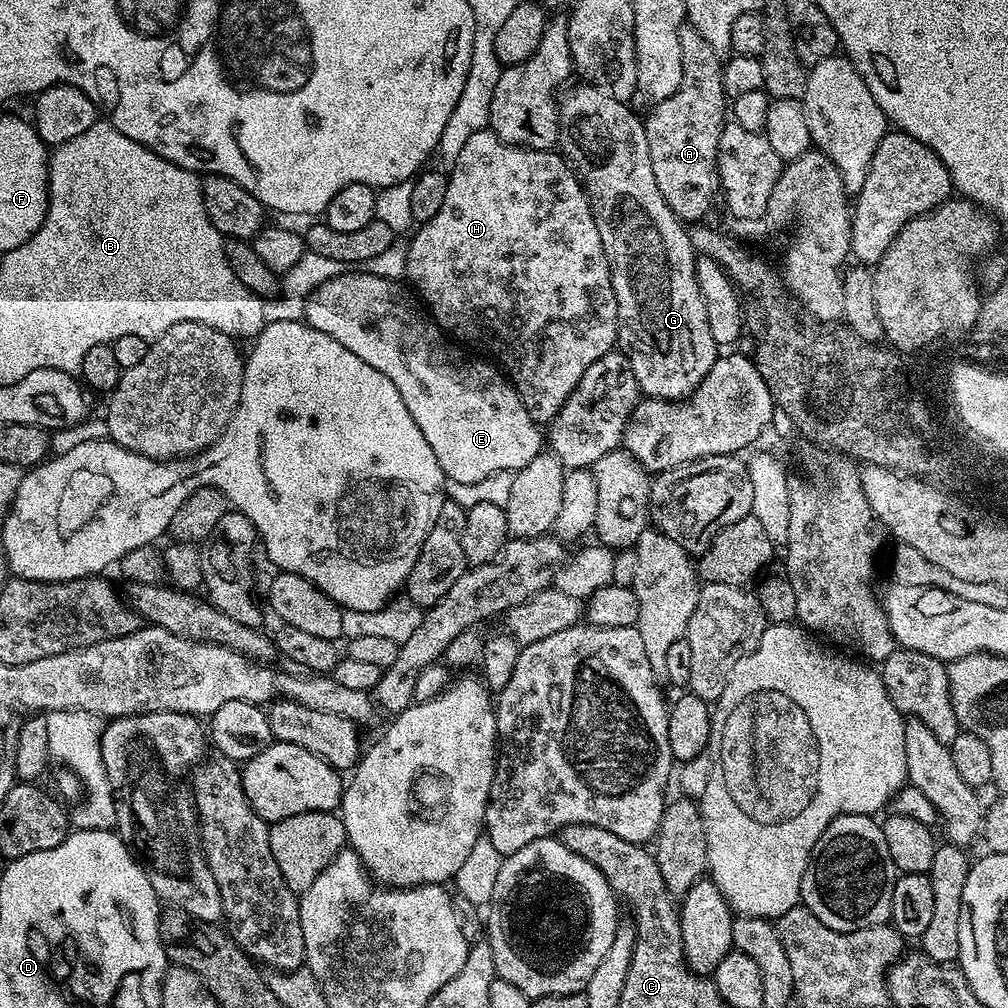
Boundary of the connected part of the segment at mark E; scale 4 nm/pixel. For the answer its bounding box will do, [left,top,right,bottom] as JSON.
[303,270,542,482]

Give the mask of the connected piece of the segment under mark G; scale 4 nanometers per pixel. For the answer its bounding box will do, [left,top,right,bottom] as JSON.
[558,86,718,402]

